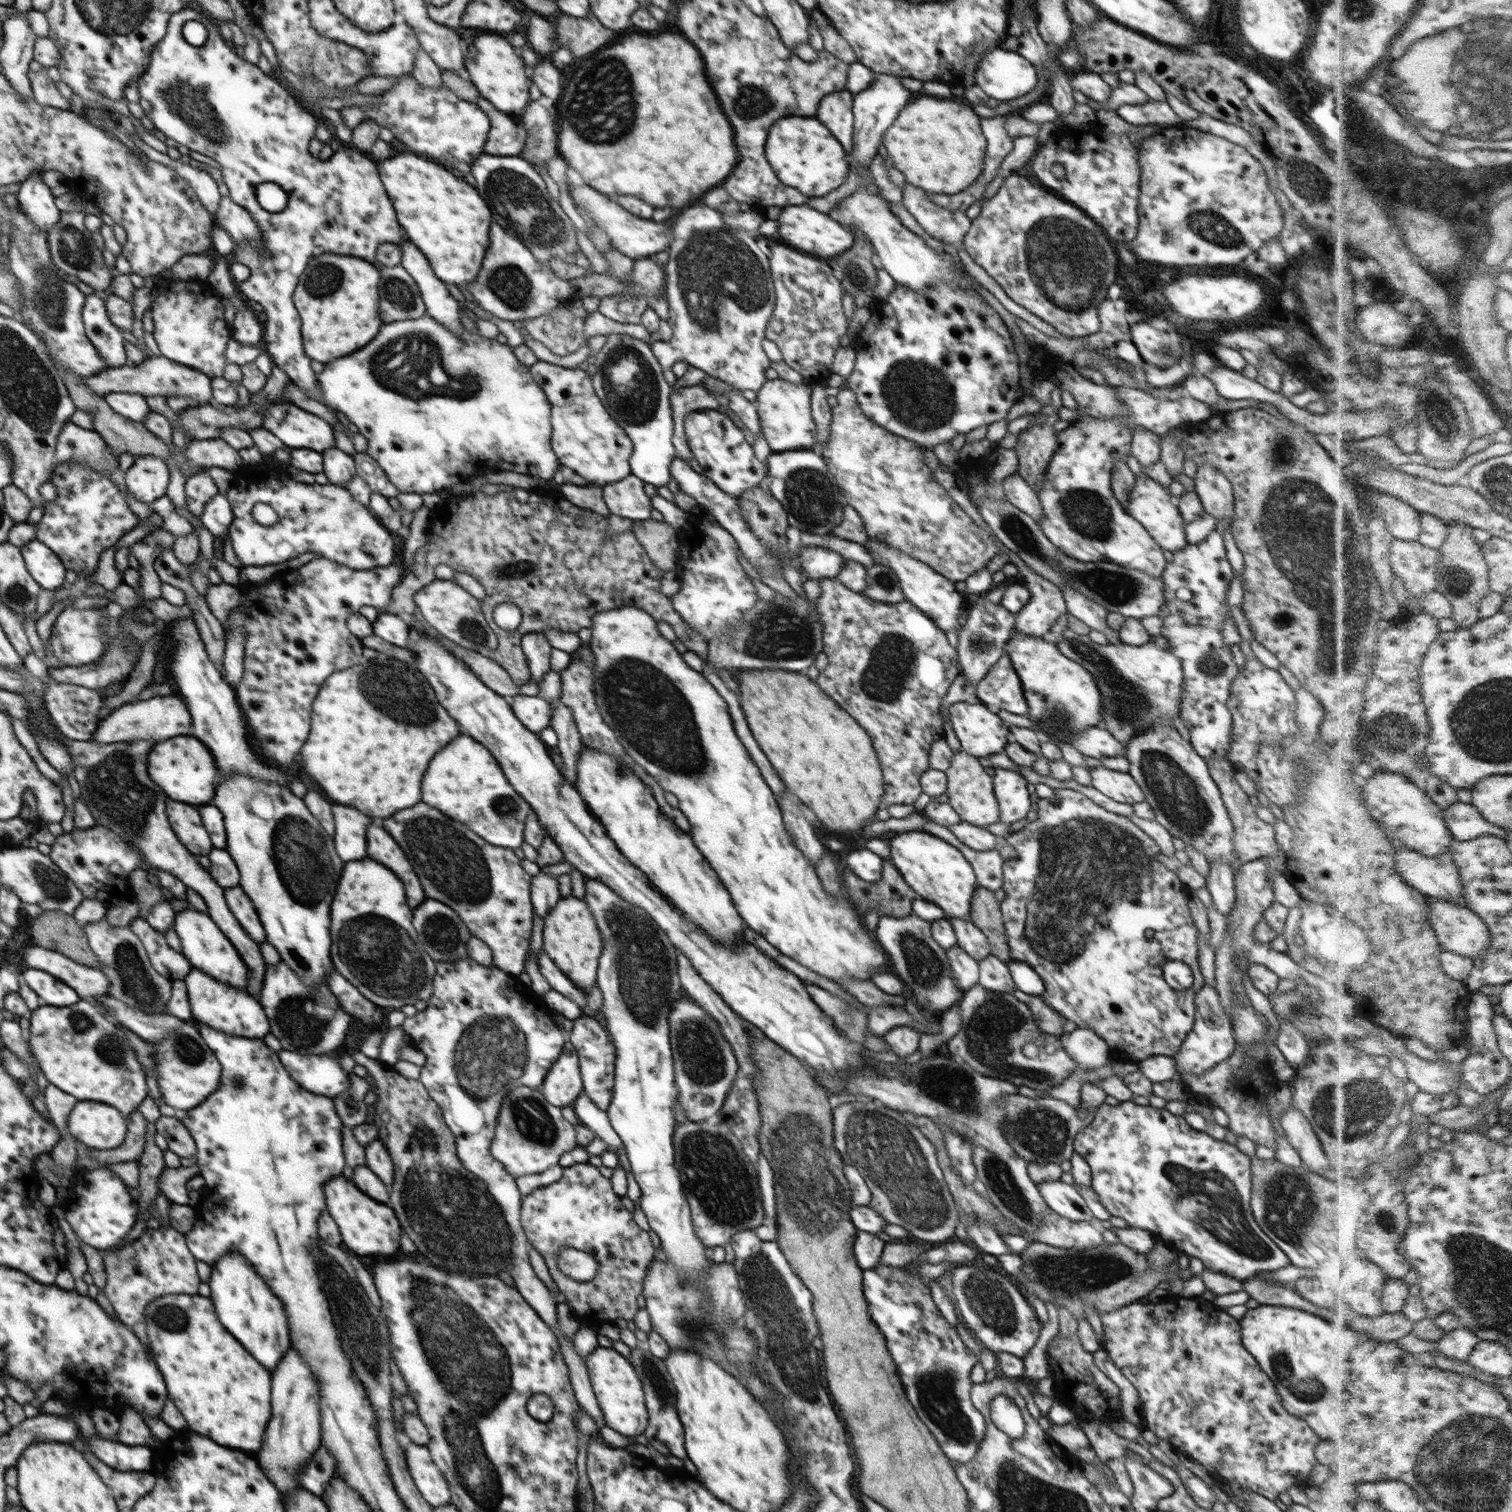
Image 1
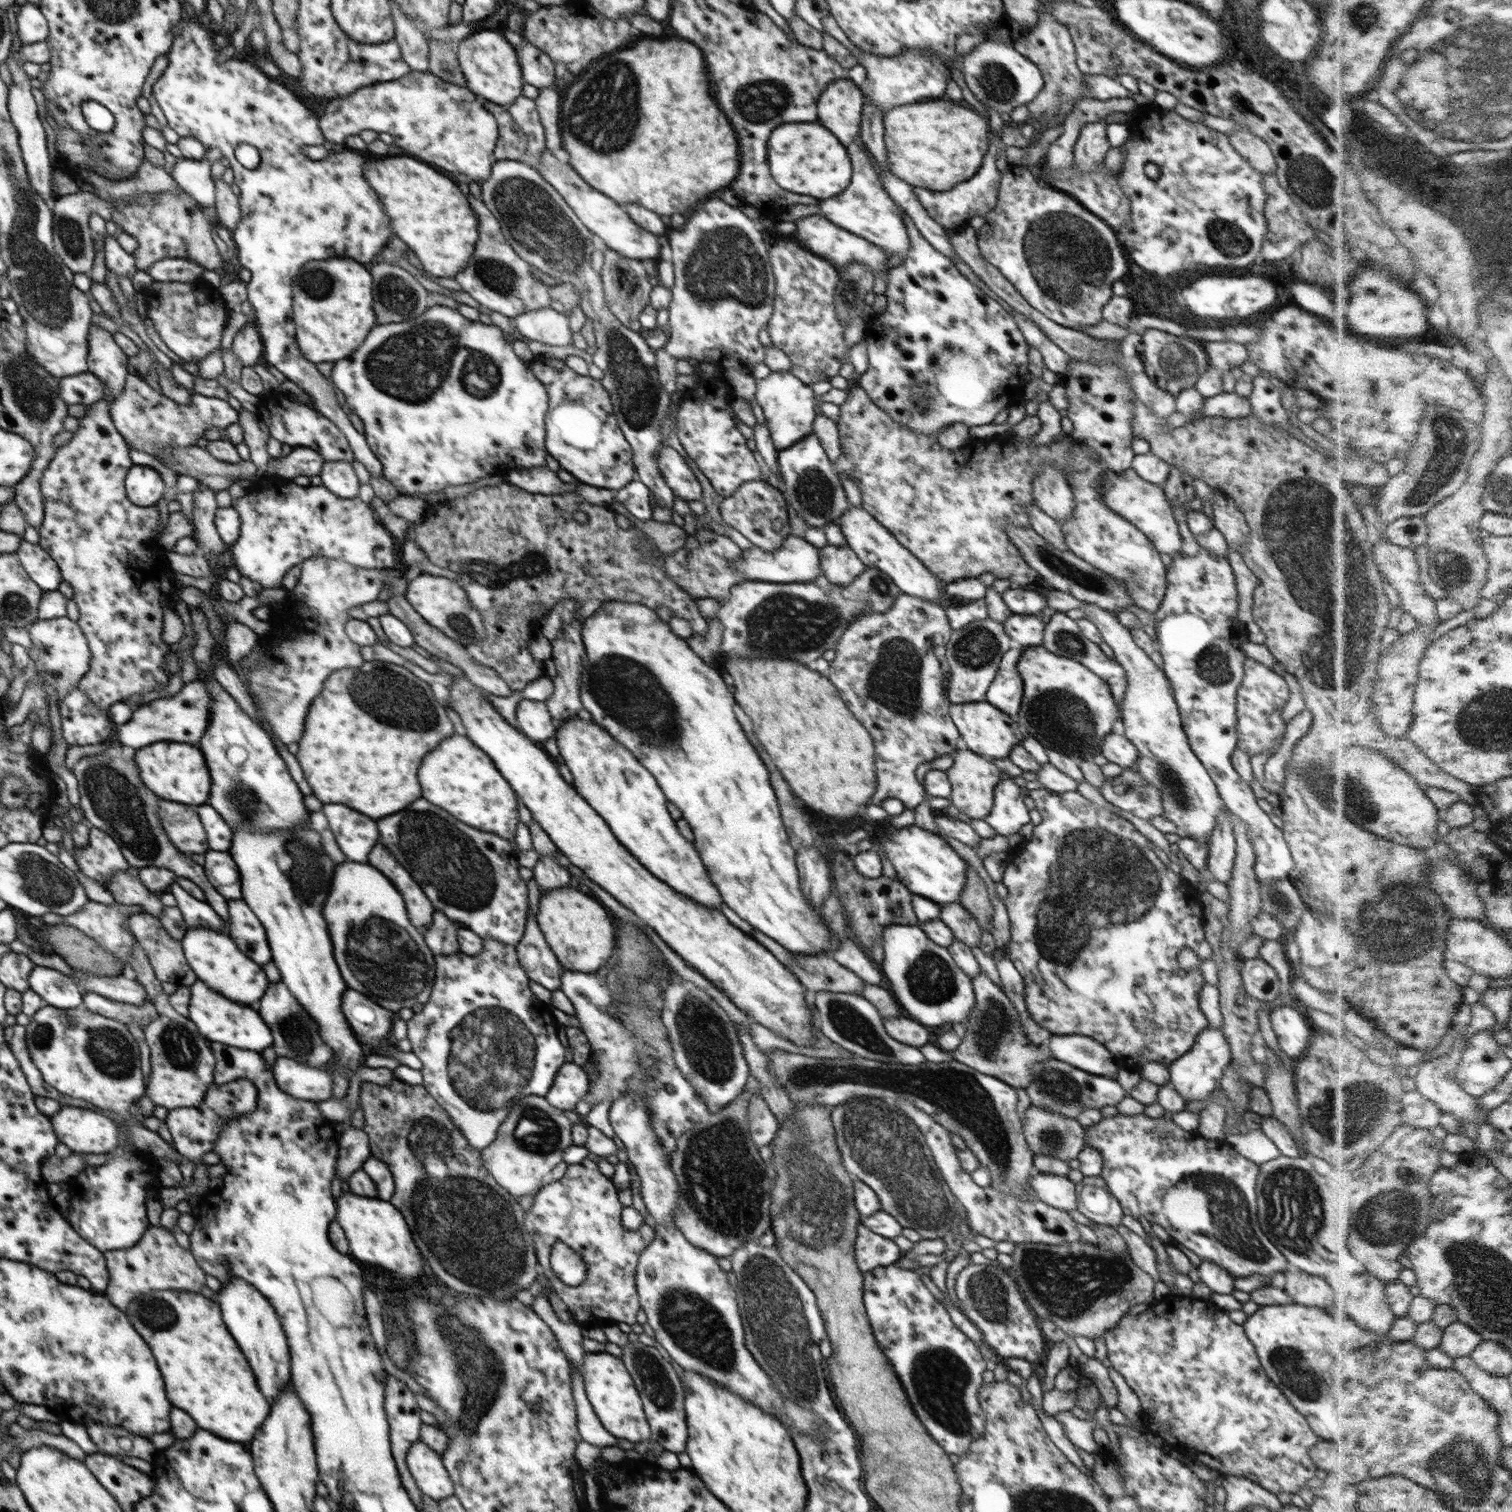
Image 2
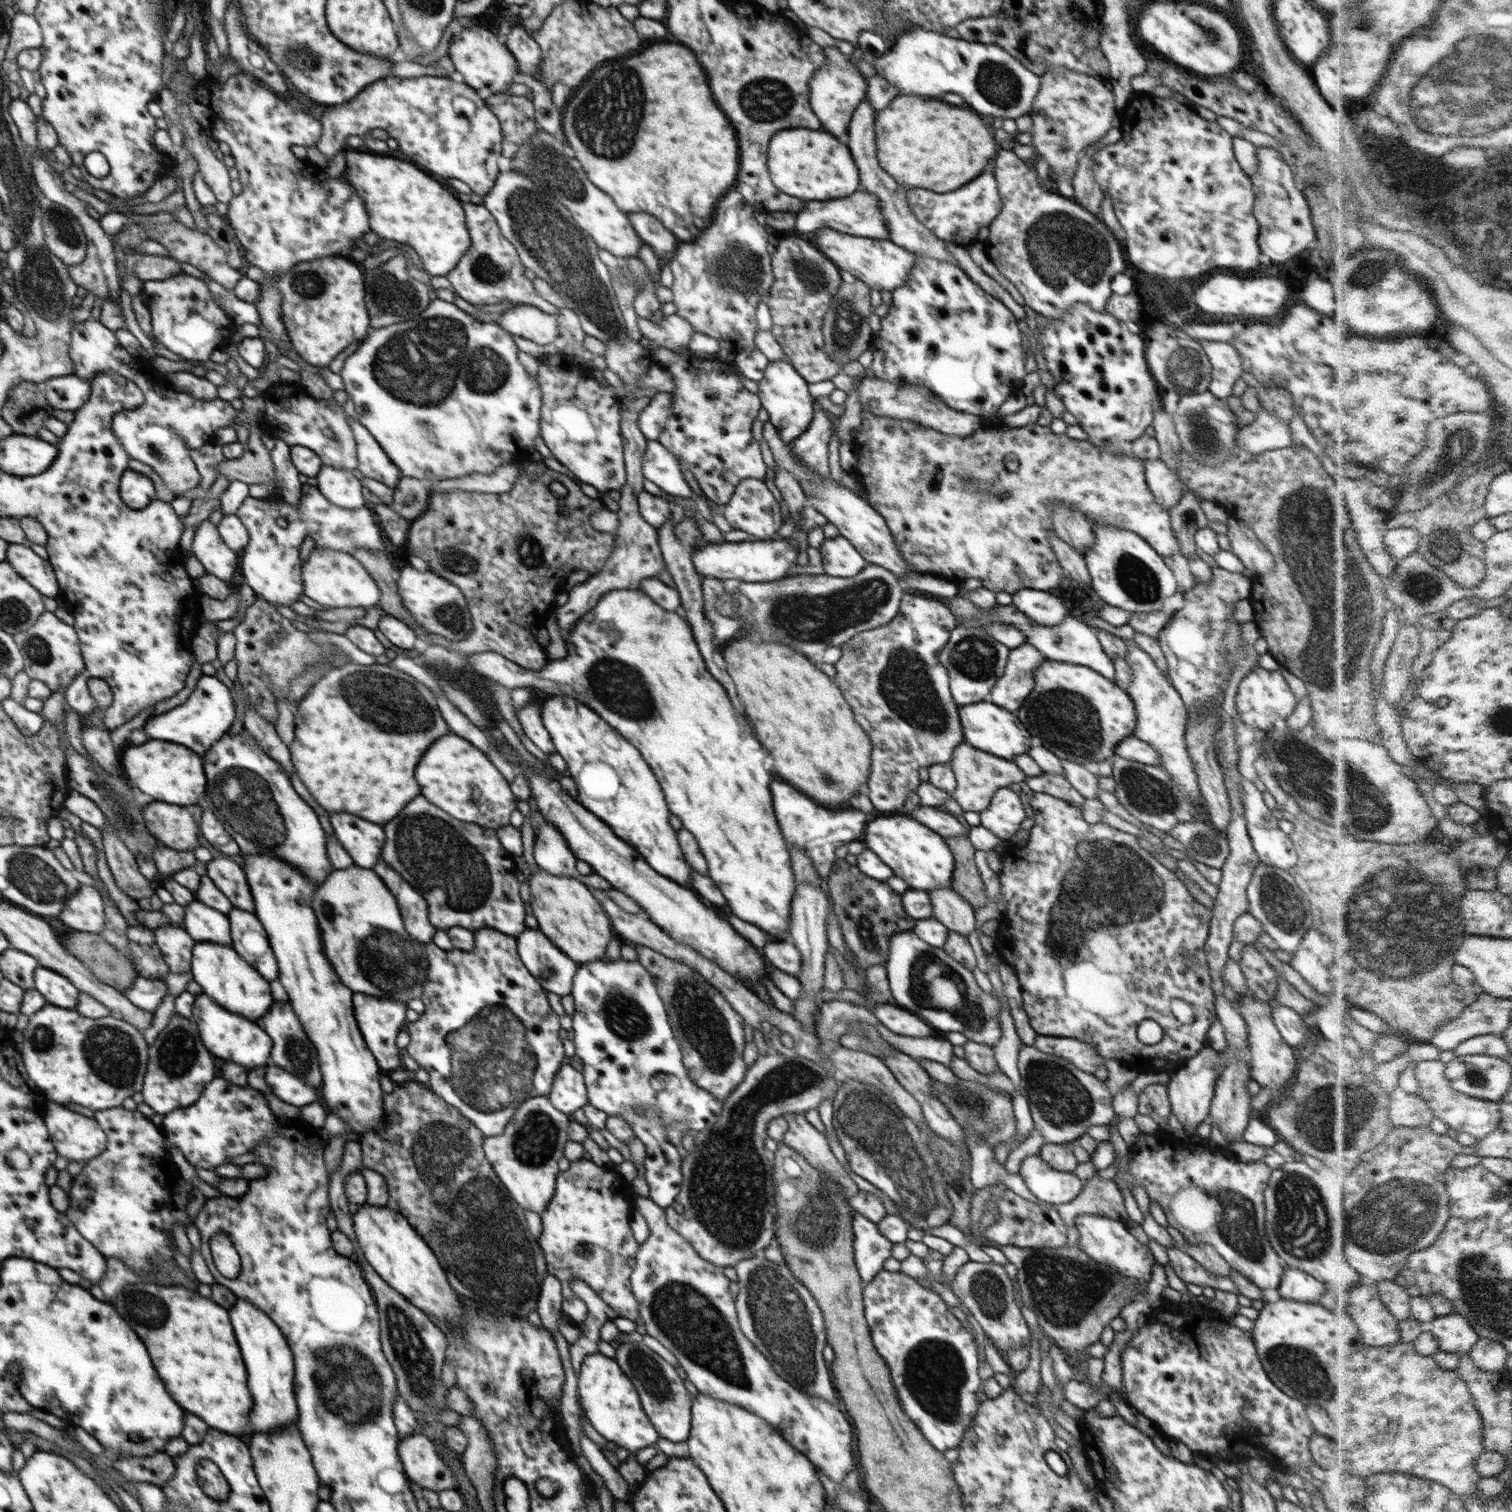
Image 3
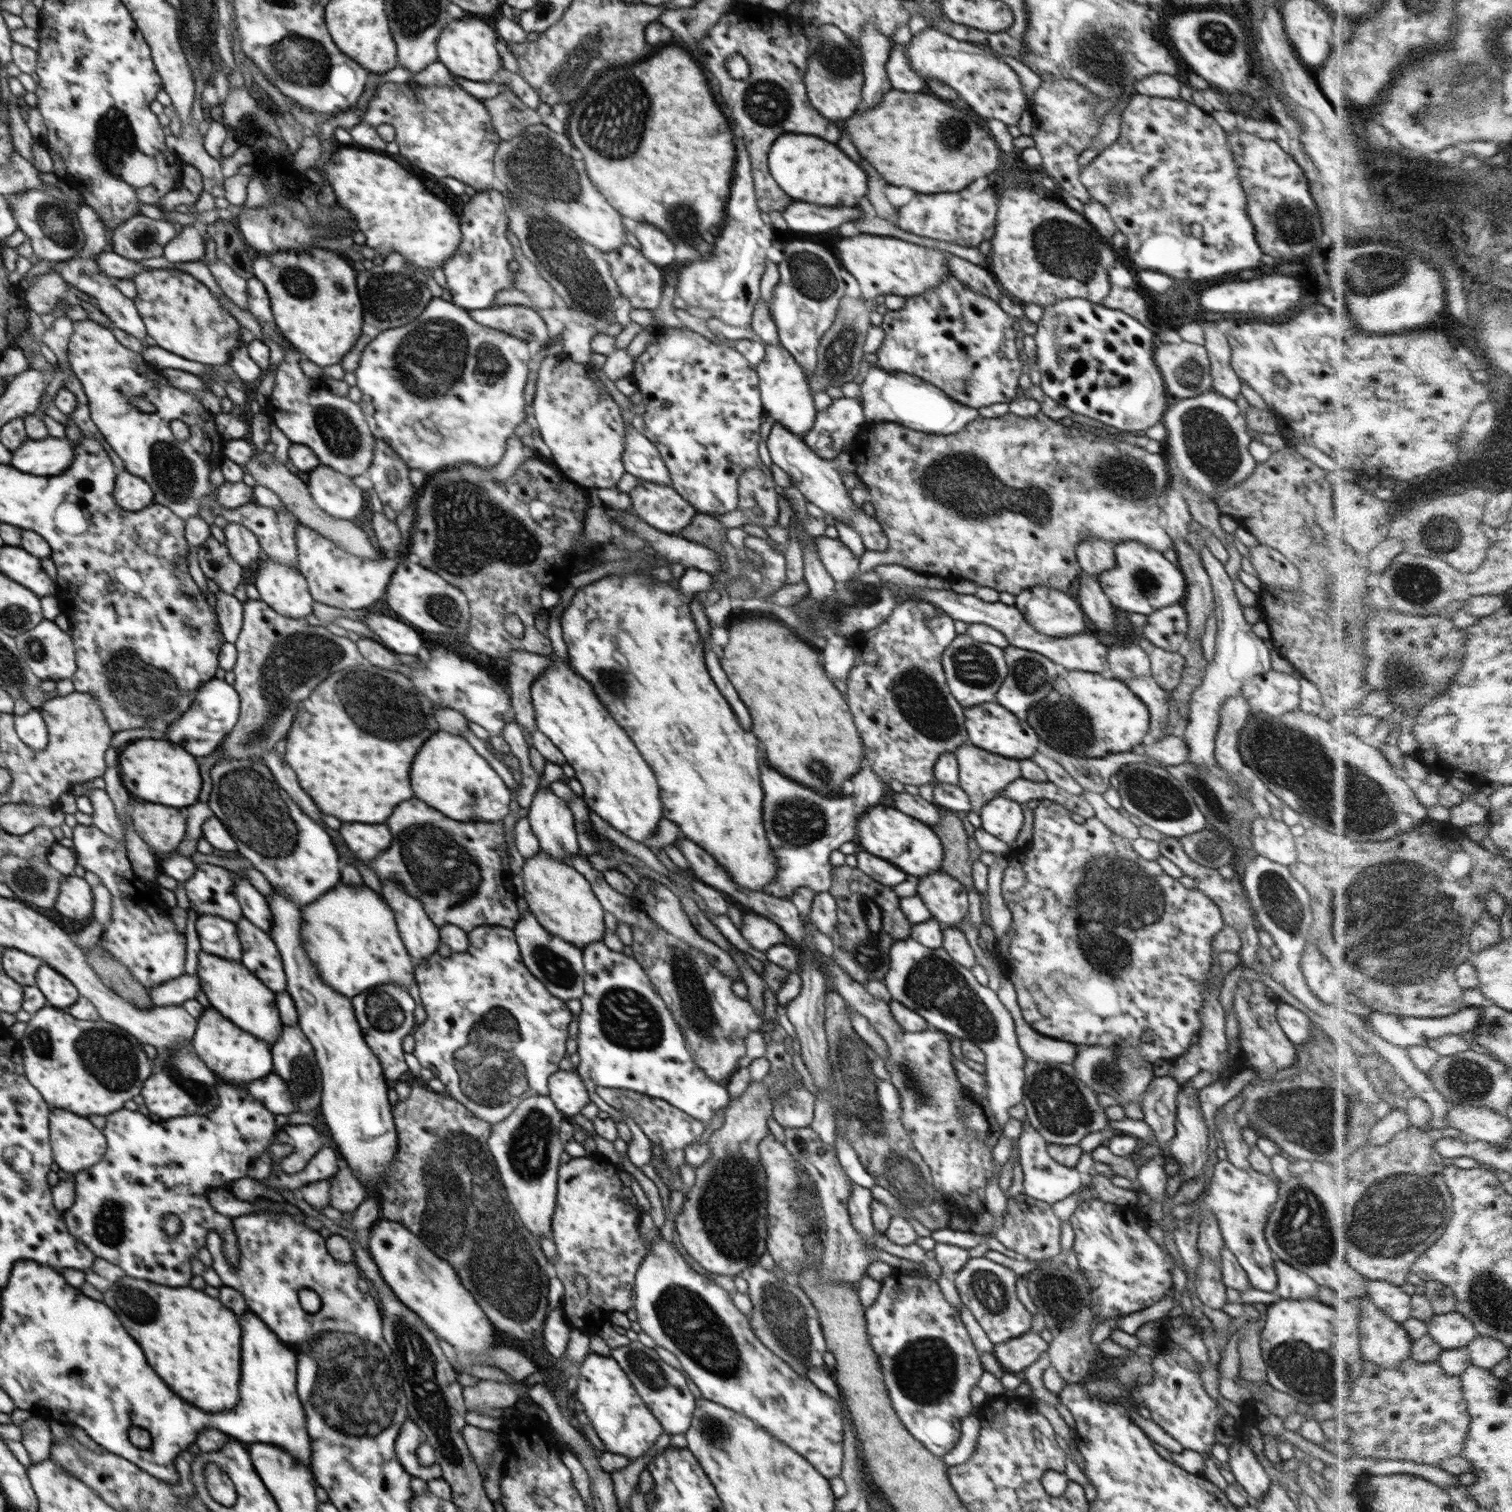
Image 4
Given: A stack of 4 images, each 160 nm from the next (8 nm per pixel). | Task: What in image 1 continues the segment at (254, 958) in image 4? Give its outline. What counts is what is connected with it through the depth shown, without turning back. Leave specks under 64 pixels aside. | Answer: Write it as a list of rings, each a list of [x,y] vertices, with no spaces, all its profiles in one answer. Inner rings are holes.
[[[238,884],[230,888],[224,888],[224,896],[230,912],[238,919],[246,934],[258,945],[265,941],[266,933],[248,895]]]

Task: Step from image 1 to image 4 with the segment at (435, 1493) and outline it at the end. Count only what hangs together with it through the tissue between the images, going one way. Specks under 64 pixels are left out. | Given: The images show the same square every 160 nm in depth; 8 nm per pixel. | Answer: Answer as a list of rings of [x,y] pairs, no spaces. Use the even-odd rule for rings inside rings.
[[[409,1417],[402,1423],[400,1432],[396,1437],[396,1458],[402,1463],[404,1470],[412,1477],[421,1478],[428,1482],[442,1476],[441,1466],[433,1464],[426,1467],[420,1464],[416,1449],[420,1444],[427,1442],[427,1436],[414,1419]]]

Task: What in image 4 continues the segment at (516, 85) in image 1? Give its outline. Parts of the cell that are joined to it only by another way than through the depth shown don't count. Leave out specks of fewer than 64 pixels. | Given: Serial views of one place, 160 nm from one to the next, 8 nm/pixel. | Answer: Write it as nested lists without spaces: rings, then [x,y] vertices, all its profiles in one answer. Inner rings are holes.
[[[465,15],[444,25],[437,38],[437,55],[439,61],[450,71],[451,75],[488,83],[499,80],[501,45],[497,31],[492,29],[488,23],[481,18],[466,20]]]

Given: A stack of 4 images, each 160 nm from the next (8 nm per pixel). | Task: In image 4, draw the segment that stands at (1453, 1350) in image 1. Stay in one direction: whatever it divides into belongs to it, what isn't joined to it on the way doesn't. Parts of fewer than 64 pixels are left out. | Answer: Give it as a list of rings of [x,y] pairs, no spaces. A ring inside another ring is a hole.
[[[1457,1310],[1436,1313],[1429,1321],[1429,1330],[1445,1349],[1468,1347],[1481,1335],[1473,1320]]]

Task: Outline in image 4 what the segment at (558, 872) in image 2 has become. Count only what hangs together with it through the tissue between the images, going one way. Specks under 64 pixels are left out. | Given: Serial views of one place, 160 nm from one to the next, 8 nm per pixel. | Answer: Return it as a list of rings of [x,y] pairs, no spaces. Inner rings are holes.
[[[550,787],[538,788],[526,817],[531,824],[534,836],[538,838],[541,850],[546,851],[549,857],[570,865],[571,856],[578,853],[580,848],[577,838],[578,834],[575,830],[575,820],[568,802],[562,800],[557,794],[554,794]]]

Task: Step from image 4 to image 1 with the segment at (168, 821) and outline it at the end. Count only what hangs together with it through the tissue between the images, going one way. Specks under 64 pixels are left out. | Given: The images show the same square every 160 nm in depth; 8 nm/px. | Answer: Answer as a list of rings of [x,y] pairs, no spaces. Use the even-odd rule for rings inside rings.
[[[168,800],[166,814],[170,818],[172,830],[182,844],[196,856],[208,856],[213,846],[210,844],[208,832],[204,830],[204,826],[200,822],[198,810],[184,802]]]

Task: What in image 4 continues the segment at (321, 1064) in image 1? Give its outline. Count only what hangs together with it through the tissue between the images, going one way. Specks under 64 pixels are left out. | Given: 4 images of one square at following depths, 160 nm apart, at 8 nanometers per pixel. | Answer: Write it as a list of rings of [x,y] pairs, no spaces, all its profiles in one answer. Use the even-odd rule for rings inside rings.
[[[271,1073],[246,1087],[252,1097],[274,1115],[288,1116],[294,1113],[294,1097],[280,1076]]]

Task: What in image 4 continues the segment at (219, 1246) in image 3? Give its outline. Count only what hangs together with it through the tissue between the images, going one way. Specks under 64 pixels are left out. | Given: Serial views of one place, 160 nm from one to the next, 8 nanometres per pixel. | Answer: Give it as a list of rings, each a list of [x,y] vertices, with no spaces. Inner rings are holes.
[[[219,1083],[217,1086],[218,1093],[218,1107],[208,1113],[208,1115],[183,1115],[182,1117],[169,1118],[166,1120],[152,1121],[149,1116],[144,1116],[140,1112],[128,1112],[126,1108],[118,1110],[118,1112],[107,1115],[107,1123],[103,1128],[104,1136],[107,1140],[107,1149],[103,1154],[103,1158],[99,1160],[96,1165],[90,1167],[90,1169],[82,1170],[80,1173],[74,1176],[75,1186],[75,1201],[74,1204],[66,1211],[65,1217],[67,1227],[74,1236],[80,1242],[86,1242],[86,1246],[90,1246],[90,1250],[94,1250],[94,1254],[98,1254],[98,1258],[104,1258],[112,1264],[116,1264],[123,1269],[124,1274],[132,1276],[132,1278],[138,1278],[147,1280],[150,1282],[156,1282],[156,1284],[162,1284],[162,1286],[188,1286],[190,1280],[192,1280],[193,1270],[191,1267],[191,1260],[193,1256],[197,1256],[199,1250],[205,1247],[205,1240],[207,1239],[209,1230],[214,1230],[218,1235],[221,1236],[223,1242],[223,1253],[229,1260],[232,1267],[236,1266],[237,1258],[239,1256],[239,1249],[237,1248],[237,1238],[235,1238],[235,1232],[232,1226],[230,1217],[224,1216],[213,1209],[210,1204],[207,1194],[211,1188],[227,1188],[230,1183],[240,1178],[245,1178],[250,1164],[253,1161],[258,1160],[262,1152],[272,1144],[272,1140],[280,1128],[276,1127],[274,1123],[275,1115],[268,1111],[260,1101],[254,1099],[252,1094],[246,1086],[230,1086],[230,1084]],[[168,1214],[174,1214],[181,1220],[181,1230],[176,1235],[168,1235],[162,1227],[162,1222]]]

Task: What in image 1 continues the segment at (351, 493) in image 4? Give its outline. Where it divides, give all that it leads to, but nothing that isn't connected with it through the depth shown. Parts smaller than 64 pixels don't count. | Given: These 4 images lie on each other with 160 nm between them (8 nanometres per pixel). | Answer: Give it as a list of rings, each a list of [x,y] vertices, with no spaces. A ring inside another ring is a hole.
[[[331,446],[322,452],[322,456],[323,472],[330,483],[342,487],[357,475],[354,457],[344,453],[338,447]]]

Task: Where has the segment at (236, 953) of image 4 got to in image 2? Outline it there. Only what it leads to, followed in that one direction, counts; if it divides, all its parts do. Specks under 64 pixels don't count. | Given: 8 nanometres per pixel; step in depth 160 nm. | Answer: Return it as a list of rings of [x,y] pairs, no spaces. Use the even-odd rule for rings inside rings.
[[[176,882],[171,883],[169,893],[175,896],[178,910],[182,913],[187,928],[205,927],[228,933],[228,928],[221,916],[206,901],[202,902],[194,898]]]

